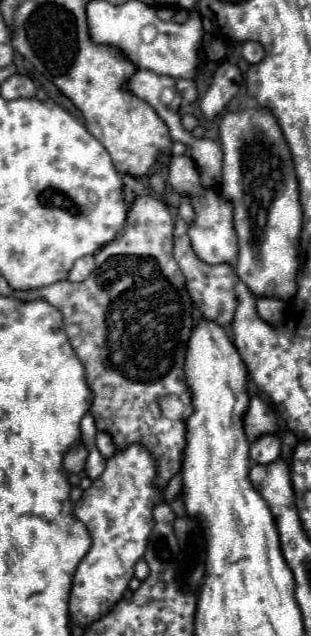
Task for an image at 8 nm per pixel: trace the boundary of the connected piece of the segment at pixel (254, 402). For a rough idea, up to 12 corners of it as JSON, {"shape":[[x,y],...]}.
{"shape":[[251,394],[243,416],[247,440],[277,432],[277,414]]}

